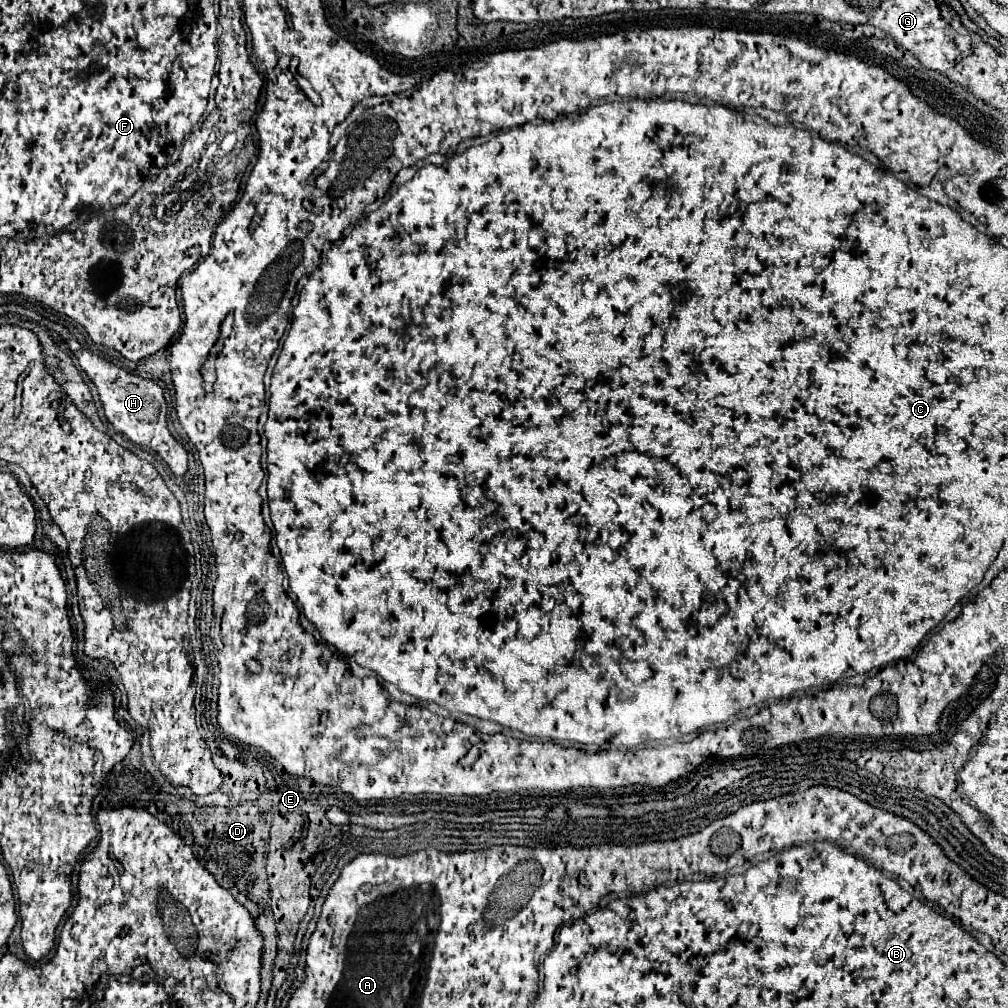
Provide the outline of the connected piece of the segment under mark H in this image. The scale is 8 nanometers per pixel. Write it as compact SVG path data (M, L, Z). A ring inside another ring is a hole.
M81 347L73 349L73 355L77 357L81 371L85 371L87 377L97 387L105 417L115 427L115 431L123 433L137 445L147 445L149 449L153 449L161 457L161 461L165 461L169 465L173 475L185 475L187 451L171 437L171 433L167 429L167 403L165 403L161 387L157 383L153 383L151 379L131 375L131 373L119 369L117 365L111 365L109 361L105 361Z

